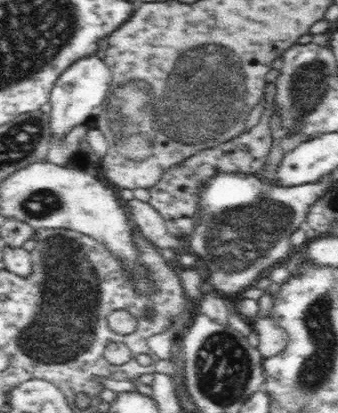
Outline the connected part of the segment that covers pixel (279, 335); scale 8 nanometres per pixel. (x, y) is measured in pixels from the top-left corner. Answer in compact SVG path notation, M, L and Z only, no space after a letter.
M259 317L254 331L258 336L258 349L265 359L282 353L289 342L289 335L271 317Z

